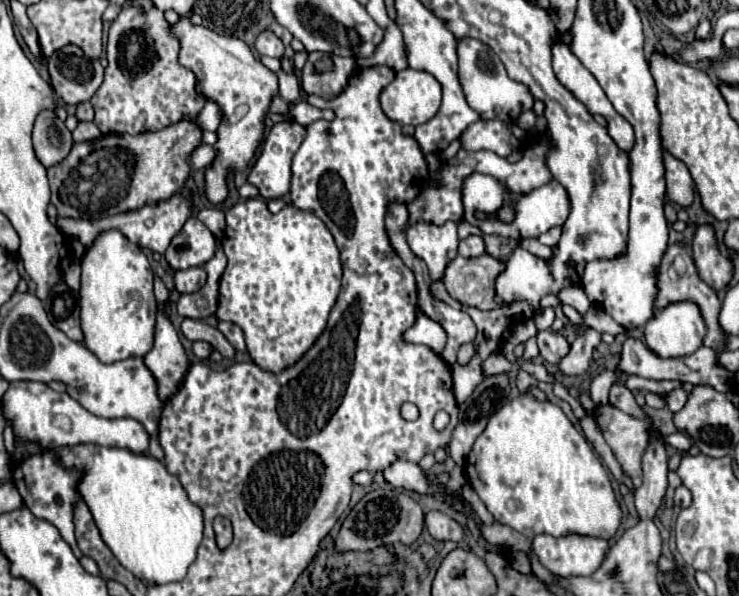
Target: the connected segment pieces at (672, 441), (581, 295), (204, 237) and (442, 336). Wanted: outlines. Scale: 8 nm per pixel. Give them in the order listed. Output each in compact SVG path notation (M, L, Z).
M674 433L674 435L664 435L662 437L662 441L666 443L666 445L670 445L670 447L674 447L674 449L678 449L678 451L688 451L690 449L690 445L692 445L692 441L690 441L690 437L686 435L686 433Z
M581 287L562 289L559 293L558 299L561 304L572 306L581 315L584 315L590 308L590 302Z
M190 217L184 223L182 231L172 239L164 257L174 271L180 271L180 269L204 265L214 257L214 253L216 253L214 235L202 221Z
M420 315L414 323L414 327L410 327L408 331L402 333L402 341L408 343L422 343L428 345L434 353L440 353L442 347L446 345L446 331L442 331L440 323L434 323L434 319L430 319L428 315Z

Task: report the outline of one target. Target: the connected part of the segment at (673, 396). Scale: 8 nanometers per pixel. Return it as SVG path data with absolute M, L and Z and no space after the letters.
M674 389L674 391L670 391L670 393L666 395L666 401L668 401L668 409L670 409L672 413L680 411L680 409L684 407L686 399L688 399L688 393L686 393L684 389Z

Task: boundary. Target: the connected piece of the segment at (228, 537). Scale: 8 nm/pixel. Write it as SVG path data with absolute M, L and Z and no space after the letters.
M216 517L214 531L216 531L218 547L220 549L226 549L230 545L230 541L232 541L232 525L230 525L230 521L224 519L224 517Z

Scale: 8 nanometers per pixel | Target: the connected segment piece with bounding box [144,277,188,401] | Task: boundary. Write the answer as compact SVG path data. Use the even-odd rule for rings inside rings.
M154 277L154 295L158 301L154 347L146 353L144 363L158 381L158 397L162 401L168 401L170 395L174 395L174 391L178 391L182 385L182 379L188 371L188 355L170 317L166 317L162 311L164 303L168 301L168 289L160 277Z

